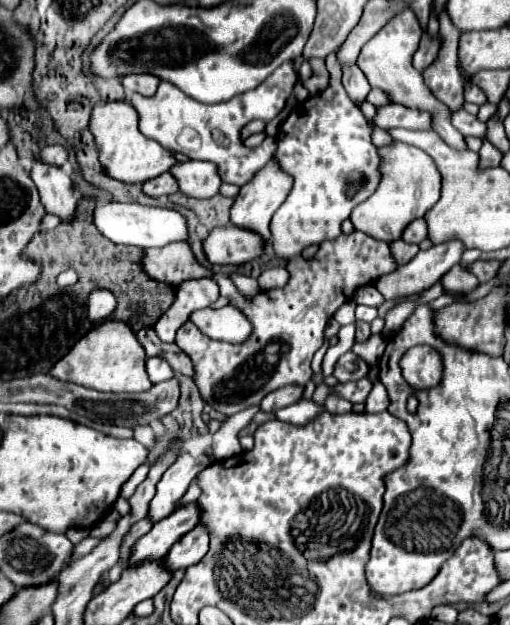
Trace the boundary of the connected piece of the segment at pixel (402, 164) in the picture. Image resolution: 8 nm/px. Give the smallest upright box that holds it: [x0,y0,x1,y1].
[349,141,442,243]

